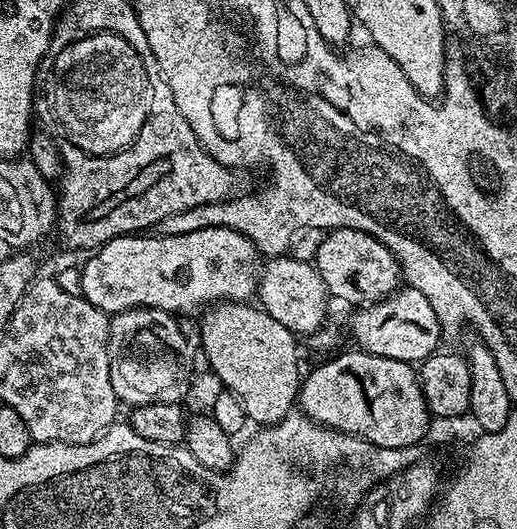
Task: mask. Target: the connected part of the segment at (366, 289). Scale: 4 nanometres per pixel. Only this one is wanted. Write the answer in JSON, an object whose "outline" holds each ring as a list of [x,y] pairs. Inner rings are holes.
{"outline":[[[339,226],[338,229],[329,231],[322,239],[313,265],[333,297],[335,294],[346,302],[354,302],[353,304],[369,304],[385,298],[400,286],[400,267],[393,252],[368,232],[360,232],[356,228]]]}

